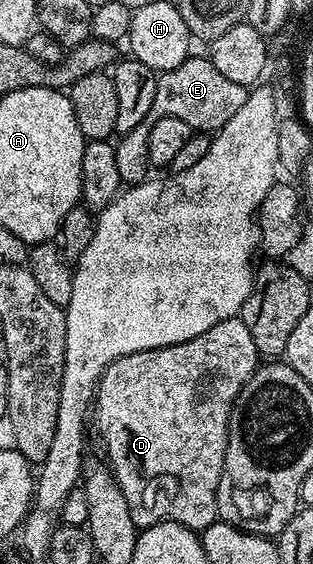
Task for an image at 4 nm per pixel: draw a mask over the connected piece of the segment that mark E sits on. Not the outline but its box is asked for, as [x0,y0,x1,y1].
[116,55,246,186]

